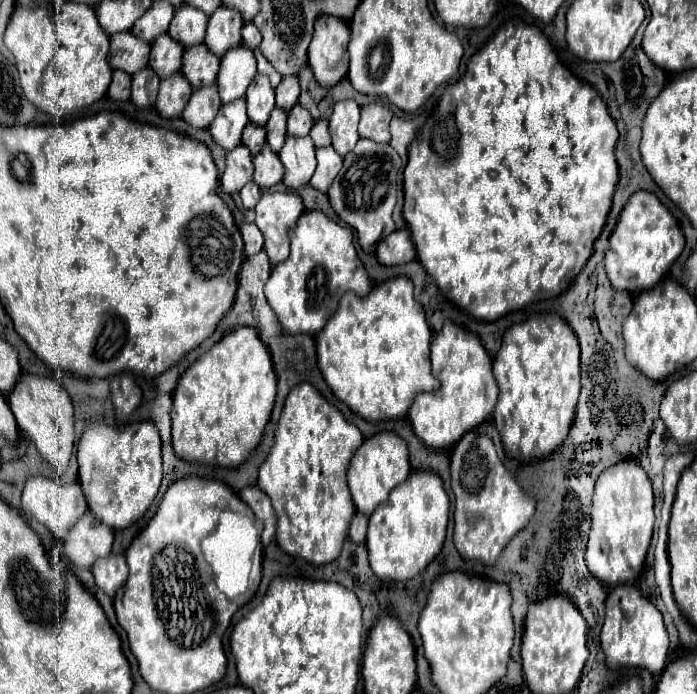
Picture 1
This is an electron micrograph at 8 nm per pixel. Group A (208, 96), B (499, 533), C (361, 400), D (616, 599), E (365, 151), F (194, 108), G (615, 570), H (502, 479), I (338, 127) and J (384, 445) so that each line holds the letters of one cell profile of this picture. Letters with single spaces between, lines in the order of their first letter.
A F
B H
C
D
E
G
I
J

